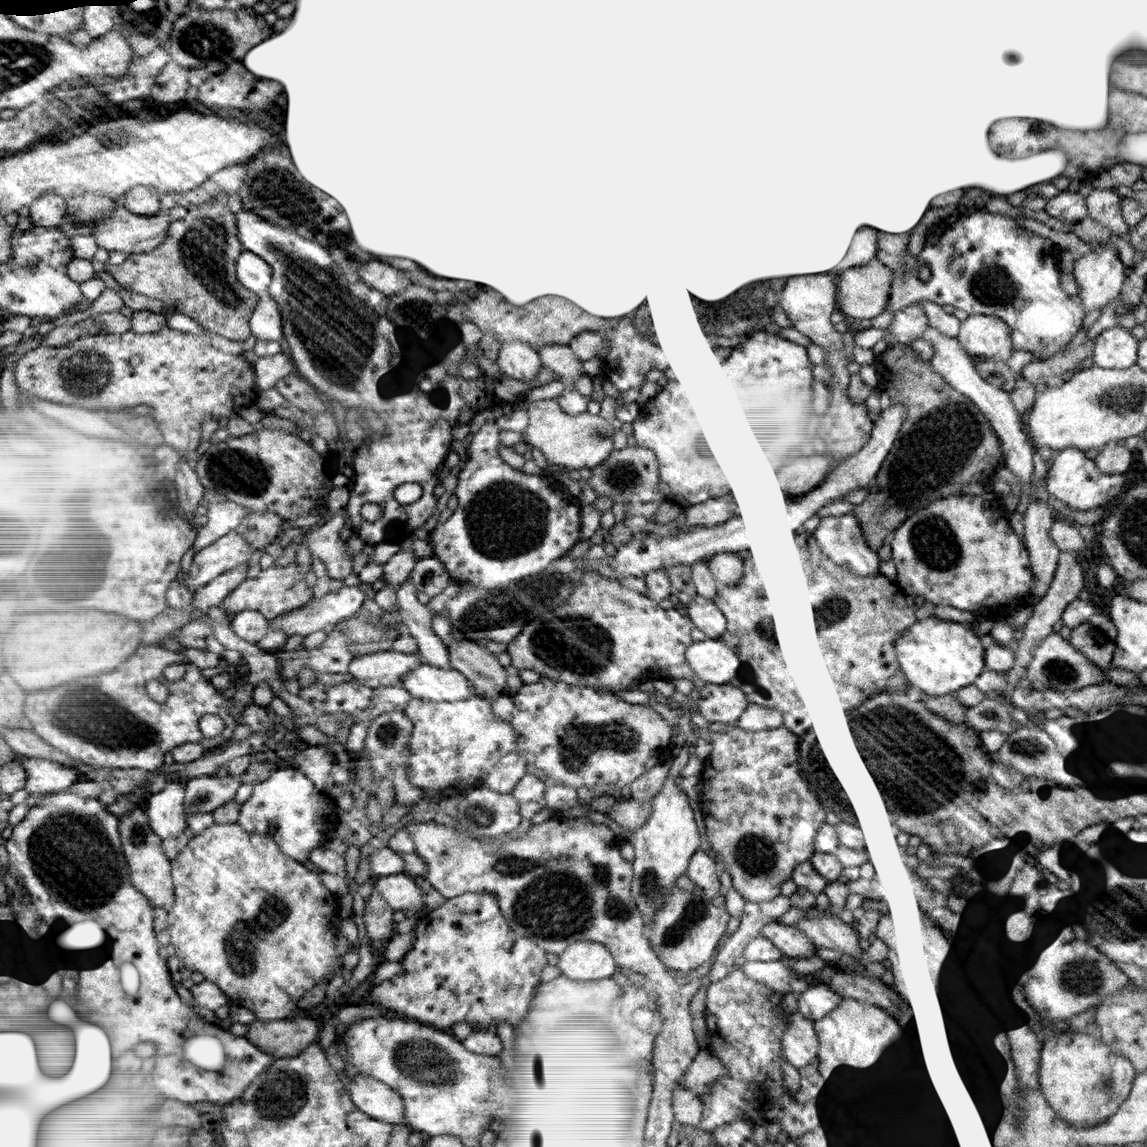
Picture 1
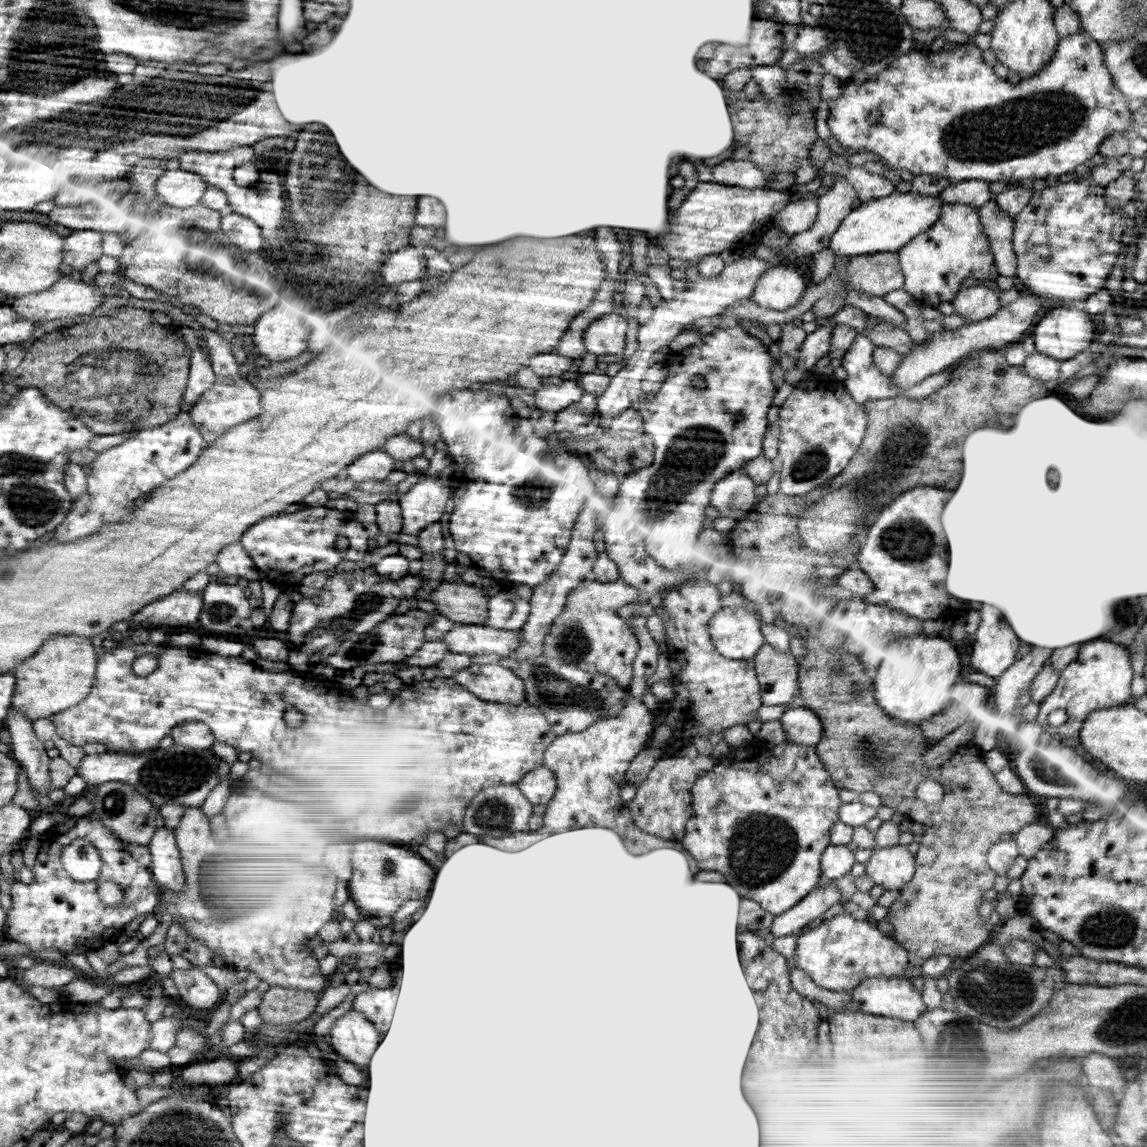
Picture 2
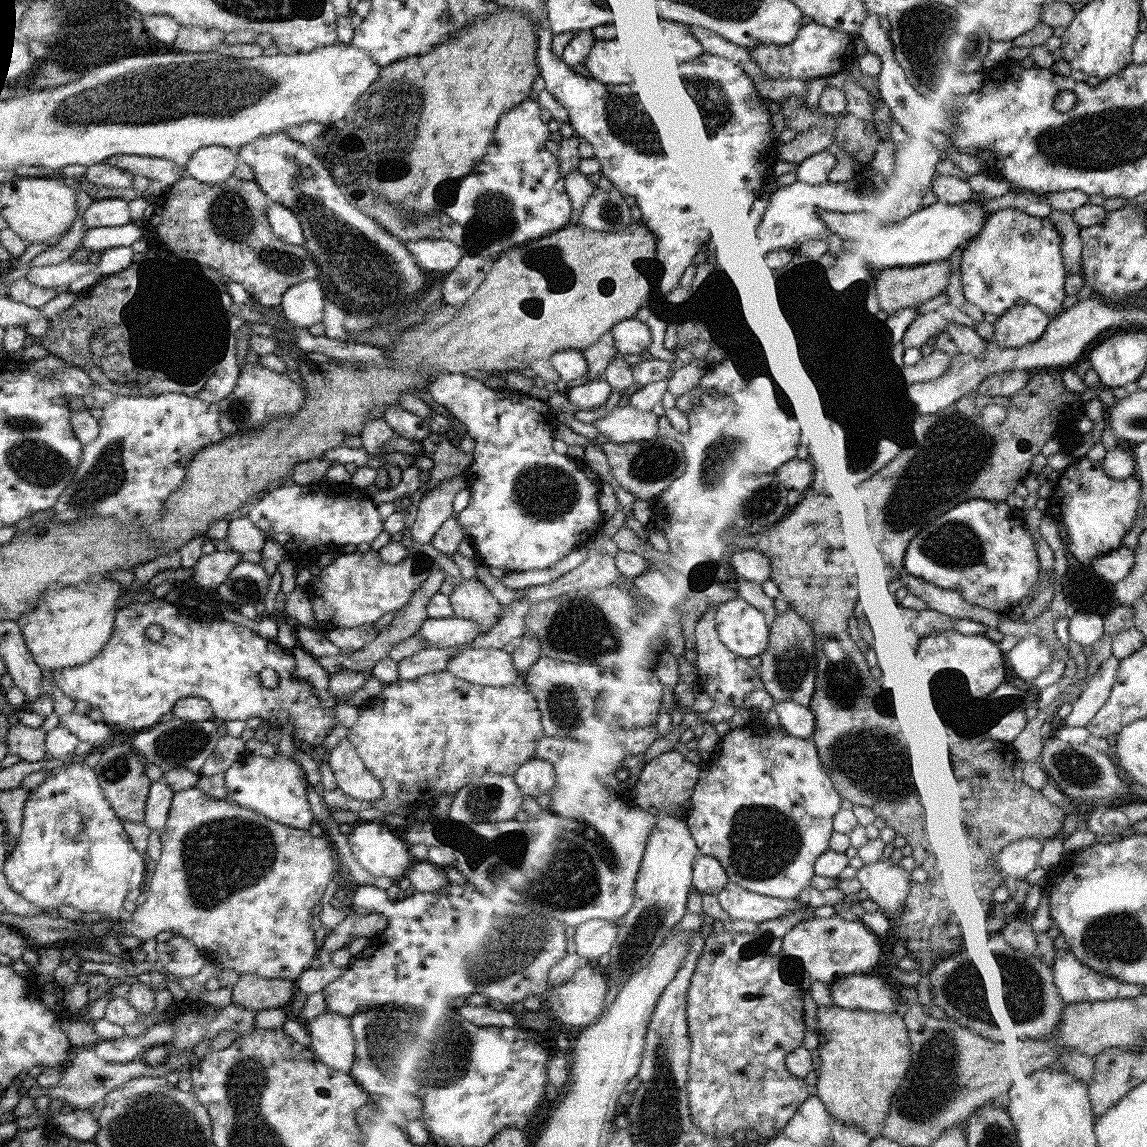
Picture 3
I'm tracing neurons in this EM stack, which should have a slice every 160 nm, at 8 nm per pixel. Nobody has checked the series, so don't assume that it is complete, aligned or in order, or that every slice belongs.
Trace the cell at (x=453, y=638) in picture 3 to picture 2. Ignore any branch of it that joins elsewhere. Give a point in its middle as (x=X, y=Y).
(x=465, y=640)

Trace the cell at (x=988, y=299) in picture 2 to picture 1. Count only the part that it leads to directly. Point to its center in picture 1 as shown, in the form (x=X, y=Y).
(x=987, y=337)

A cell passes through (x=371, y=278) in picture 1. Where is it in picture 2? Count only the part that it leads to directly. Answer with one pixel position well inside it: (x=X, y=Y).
(x=408, y=265)

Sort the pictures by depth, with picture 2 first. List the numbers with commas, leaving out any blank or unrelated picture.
2, 3, 1

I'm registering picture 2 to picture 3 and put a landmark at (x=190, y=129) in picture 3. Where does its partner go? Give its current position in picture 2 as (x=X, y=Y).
(x=147, y=153)

